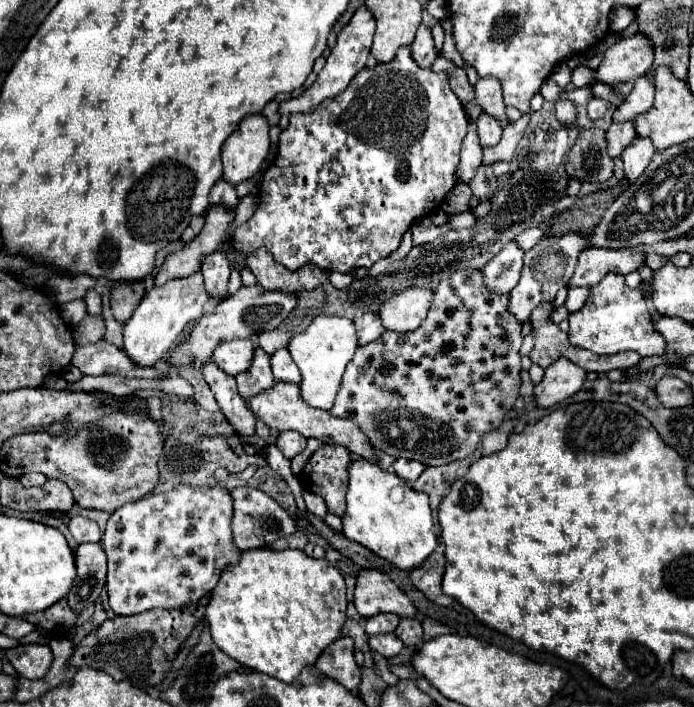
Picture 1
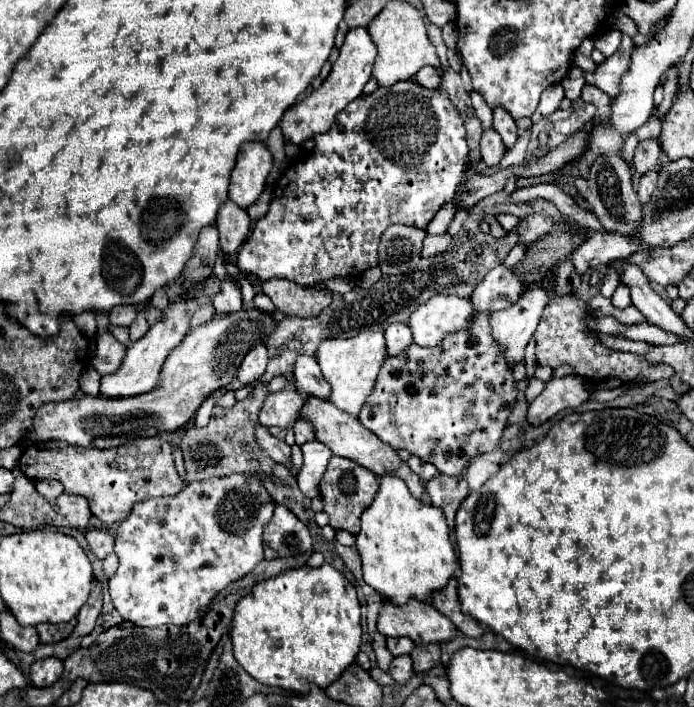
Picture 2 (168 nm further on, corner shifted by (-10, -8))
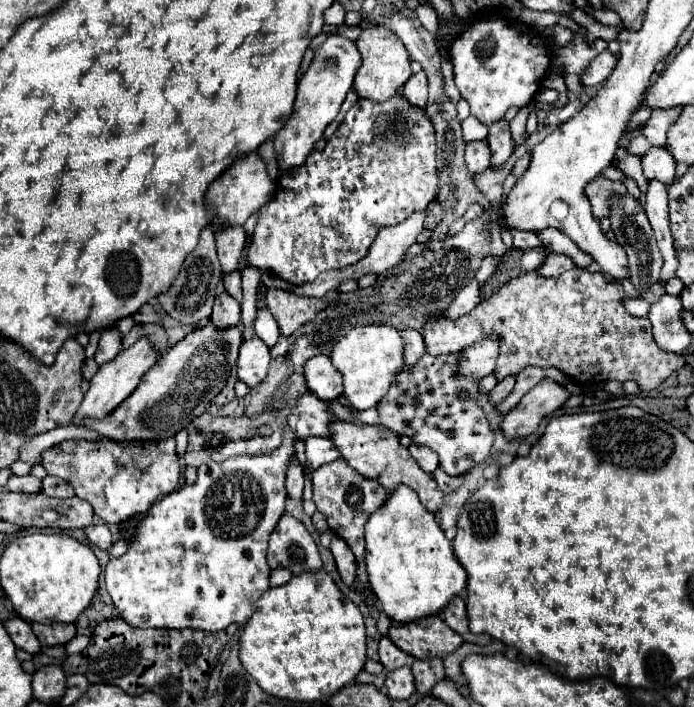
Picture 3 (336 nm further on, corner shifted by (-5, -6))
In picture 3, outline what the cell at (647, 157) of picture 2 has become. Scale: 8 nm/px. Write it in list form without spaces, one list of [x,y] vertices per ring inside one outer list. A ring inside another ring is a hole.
[[[651,147],[647,151],[647,155],[641,157],[643,163],[643,173],[645,177],[651,181],[661,181],[663,185],[671,185],[675,179],[675,171],[677,171],[677,163],[675,159],[669,155],[667,149],[657,149]]]

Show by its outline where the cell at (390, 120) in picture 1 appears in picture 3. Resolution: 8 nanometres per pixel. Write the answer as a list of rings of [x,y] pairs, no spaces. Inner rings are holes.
[[[395,95],[385,103],[359,99],[355,115],[347,111],[343,123],[327,141],[323,151],[313,151],[307,163],[277,181],[273,199],[259,209],[255,233],[249,245],[249,263],[269,271],[291,285],[313,281],[319,273],[345,269],[365,257],[381,227],[391,227],[405,221],[413,211],[423,211],[435,201],[439,177],[435,169],[435,133],[429,117],[421,109],[409,109],[409,103]]]

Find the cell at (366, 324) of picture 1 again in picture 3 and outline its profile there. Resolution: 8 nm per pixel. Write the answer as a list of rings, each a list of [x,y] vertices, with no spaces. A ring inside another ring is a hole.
[[[403,329],[401,335],[405,337],[405,363],[407,367],[413,367],[427,351],[423,335],[421,331],[411,331],[411,329]]]

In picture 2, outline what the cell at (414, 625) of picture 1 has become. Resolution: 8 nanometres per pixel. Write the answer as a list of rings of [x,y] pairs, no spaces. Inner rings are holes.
[[[414,645],[410,657],[414,661],[414,671],[424,673],[424,671],[430,671],[438,663],[440,647],[438,645]]]

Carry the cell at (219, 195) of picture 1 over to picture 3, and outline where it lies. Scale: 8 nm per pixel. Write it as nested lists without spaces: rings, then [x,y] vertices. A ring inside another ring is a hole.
[[[237,225],[237,229],[225,229],[225,233],[215,233],[215,241],[217,241],[217,253],[223,273],[237,271],[247,241],[243,227]]]

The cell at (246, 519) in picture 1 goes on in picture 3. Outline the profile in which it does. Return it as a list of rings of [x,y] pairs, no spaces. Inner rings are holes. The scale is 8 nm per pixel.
[[[287,513],[285,517],[281,517],[277,529],[271,533],[267,561],[271,569],[285,567],[291,569],[293,575],[305,571],[315,573],[323,567],[313,537],[301,521]]]

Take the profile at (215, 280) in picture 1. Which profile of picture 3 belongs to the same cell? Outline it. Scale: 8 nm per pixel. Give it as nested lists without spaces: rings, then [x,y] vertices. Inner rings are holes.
[[[223,293],[215,299],[213,313],[211,313],[211,325],[217,329],[229,329],[237,327],[241,323],[241,307],[239,303],[229,295]]]

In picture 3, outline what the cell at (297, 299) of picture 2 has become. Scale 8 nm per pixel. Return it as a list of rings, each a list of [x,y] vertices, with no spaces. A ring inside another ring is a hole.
[[[281,289],[267,291],[267,307],[273,313],[275,321],[279,323],[283,335],[293,335],[301,325],[313,321],[319,311],[323,311],[337,299],[339,299],[339,291],[329,291],[321,299],[293,297],[291,293]]]

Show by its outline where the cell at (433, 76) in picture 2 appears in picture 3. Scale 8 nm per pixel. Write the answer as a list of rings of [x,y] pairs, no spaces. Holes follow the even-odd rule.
[[[419,71],[419,73],[411,75],[409,81],[403,85],[401,95],[403,95],[405,101],[409,101],[411,107],[425,109],[425,105],[427,105],[427,81],[425,81],[425,73]]]

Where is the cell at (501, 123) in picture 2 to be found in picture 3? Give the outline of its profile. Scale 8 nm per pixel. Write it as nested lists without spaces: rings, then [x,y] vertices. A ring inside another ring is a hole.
[[[505,119],[495,121],[489,127],[487,143],[491,149],[491,169],[501,169],[501,165],[507,163],[507,159],[511,157],[511,153],[515,149],[511,133],[509,133],[509,123]]]

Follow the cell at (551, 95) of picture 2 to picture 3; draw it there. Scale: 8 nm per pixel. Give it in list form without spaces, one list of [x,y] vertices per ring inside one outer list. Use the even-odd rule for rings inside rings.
[[[521,109],[521,111],[515,115],[515,119],[511,121],[511,133],[513,133],[513,141],[515,141],[515,145],[525,143],[525,139],[527,139],[525,123],[527,123],[527,109]]]

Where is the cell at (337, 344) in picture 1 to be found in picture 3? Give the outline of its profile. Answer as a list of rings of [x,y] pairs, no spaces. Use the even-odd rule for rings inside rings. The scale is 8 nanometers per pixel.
[[[367,325],[357,327],[335,345],[331,353],[333,365],[341,371],[345,381],[345,397],[355,409],[369,409],[381,401],[395,375],[405,369],[403,361],[403,337],[399,329],[391,325]]]

